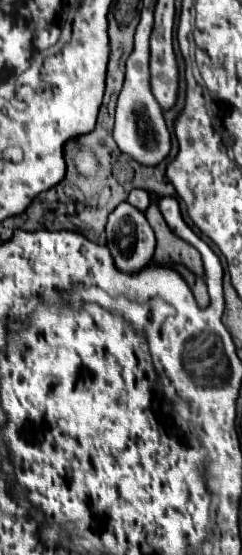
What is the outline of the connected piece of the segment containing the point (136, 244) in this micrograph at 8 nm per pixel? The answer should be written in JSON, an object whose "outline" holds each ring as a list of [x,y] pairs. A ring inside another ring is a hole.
{"outline":[[[120,203],[108,217],[106,235],[114,265],[122,273],[132,275],[152,263],[156,247],[154,231],[138,209]]]}

